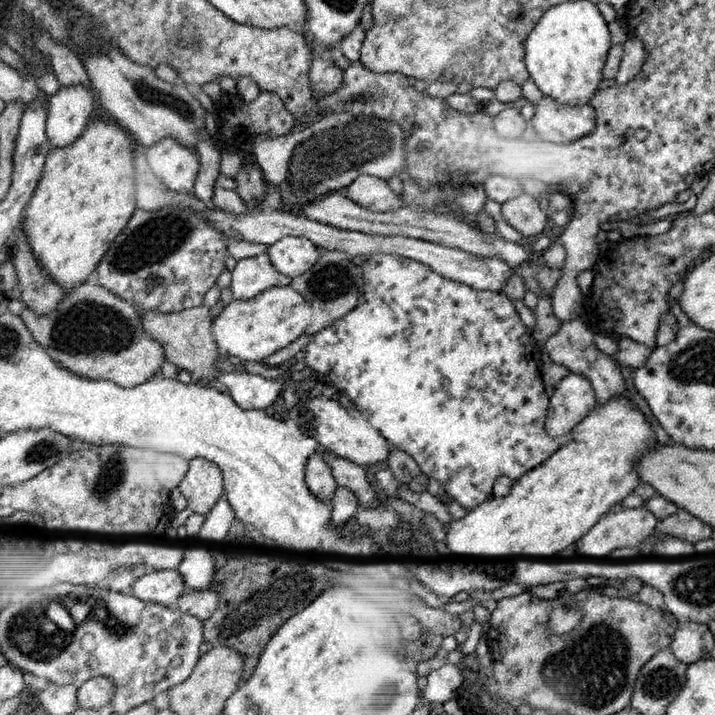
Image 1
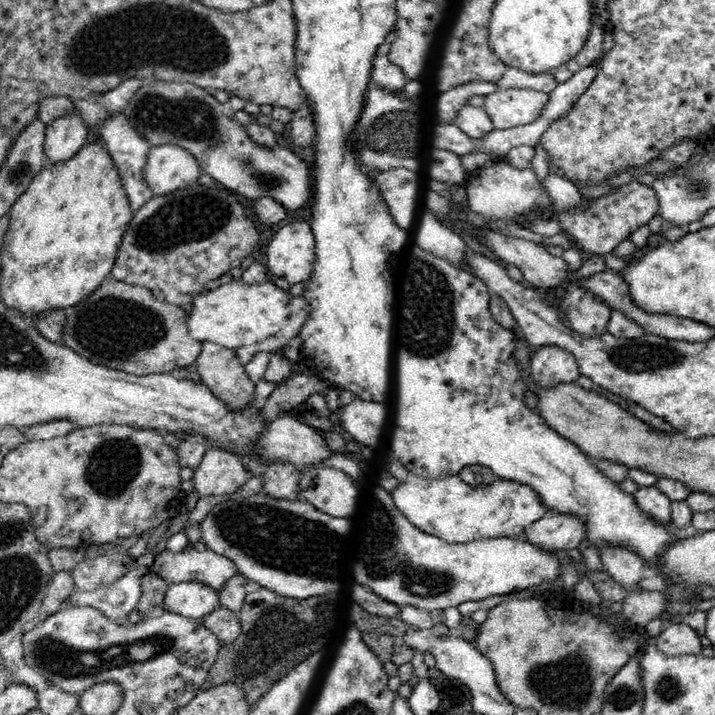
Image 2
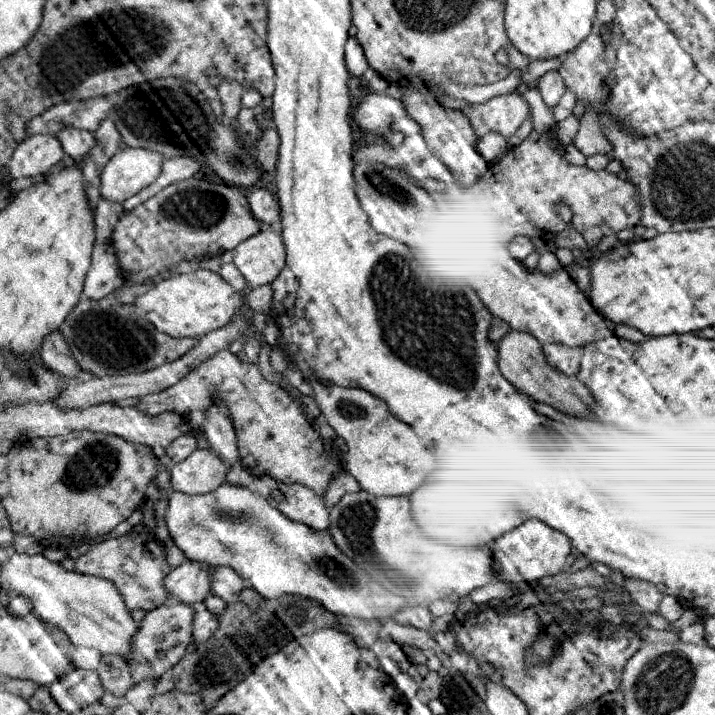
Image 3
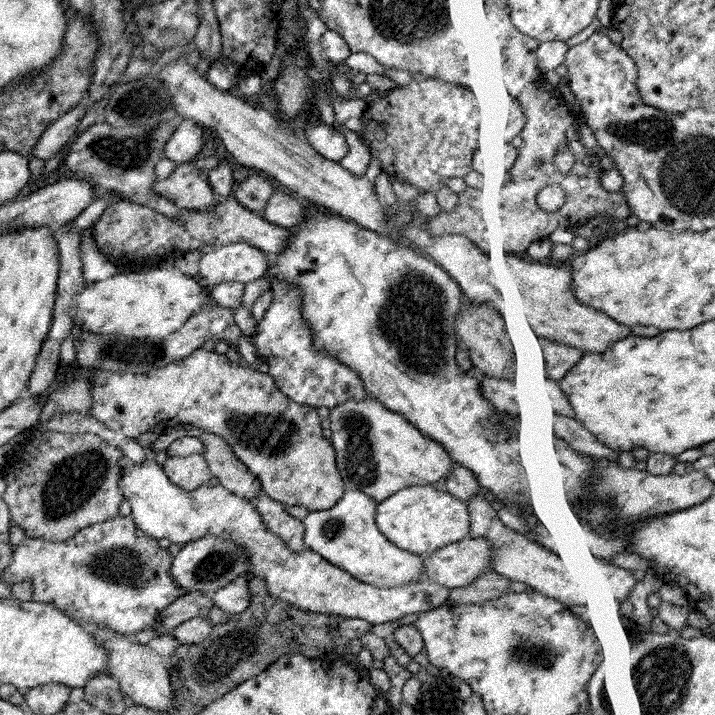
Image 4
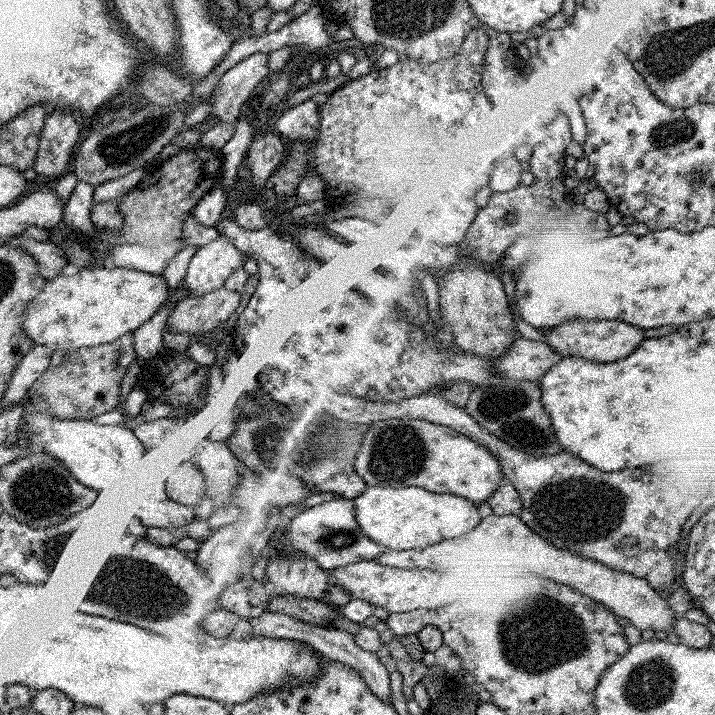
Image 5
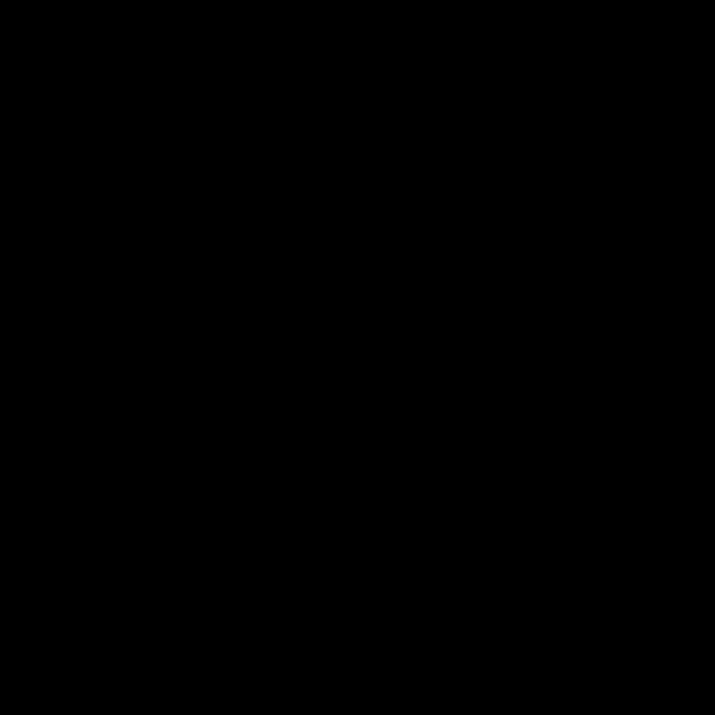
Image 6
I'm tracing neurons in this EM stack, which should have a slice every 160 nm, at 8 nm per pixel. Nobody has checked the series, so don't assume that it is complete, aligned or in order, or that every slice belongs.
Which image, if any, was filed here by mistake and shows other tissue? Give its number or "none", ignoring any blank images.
none

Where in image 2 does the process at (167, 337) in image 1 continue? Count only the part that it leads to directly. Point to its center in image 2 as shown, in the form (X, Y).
(221, 369)

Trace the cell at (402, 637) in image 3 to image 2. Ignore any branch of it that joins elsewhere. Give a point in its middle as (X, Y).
(456, 657)

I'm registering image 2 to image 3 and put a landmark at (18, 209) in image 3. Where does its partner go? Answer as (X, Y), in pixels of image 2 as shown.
(24, 210)

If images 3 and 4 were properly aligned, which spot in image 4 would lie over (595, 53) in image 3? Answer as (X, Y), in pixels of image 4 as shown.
(607, 50)

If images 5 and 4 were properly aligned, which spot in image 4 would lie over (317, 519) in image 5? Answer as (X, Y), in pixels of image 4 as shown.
(300, 525)

